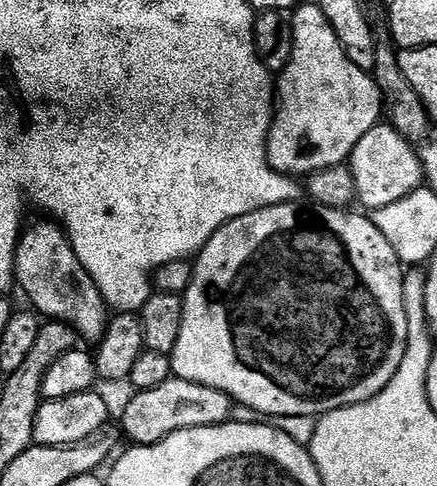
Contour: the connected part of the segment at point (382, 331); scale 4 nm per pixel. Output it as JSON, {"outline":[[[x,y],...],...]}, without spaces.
{"outline":[[[300,202],[280,203],[235,217],[216,231],[201,248],[193,263],[193,276],[189,287],[183,292],[183,315],[179,339],[171,356],[171,371],[176,378],[195,381],[211,389],[227,393],[234,404],[250,407],[258,411],[258,416],[286,415],[297,419],[300,415],[320,417],[328,411],[350,407],[356,403],[375,397],[395,377],[403,361],[407,341],[407,317],[405,316],[405,281],[403,264],[395,251],[373,223],[372,218],[352,215],[352,210],[336,211],[330,207],[308,205],[300,207]]]}

